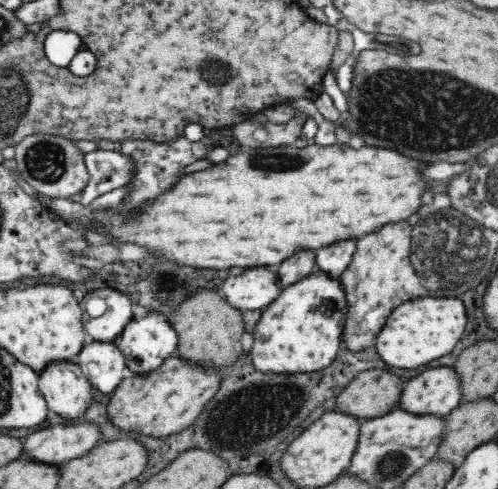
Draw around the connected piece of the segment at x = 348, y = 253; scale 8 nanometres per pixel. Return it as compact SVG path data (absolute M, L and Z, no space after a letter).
M343 240L325 248L317 250L317 266L319 270L331 274L331 276L341 276L343 270L349 266L351 256L355 254L355 240Z

